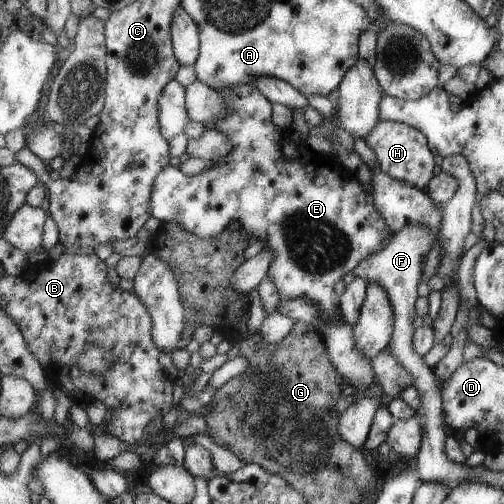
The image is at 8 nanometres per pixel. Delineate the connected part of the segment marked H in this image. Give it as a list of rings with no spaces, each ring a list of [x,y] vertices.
[[[379,120],[364,136],[364,142],[375,153],[379,171],[419,190],[425,190],[428,180],[433,176],[435,162],[424,134],[403,123]]]

